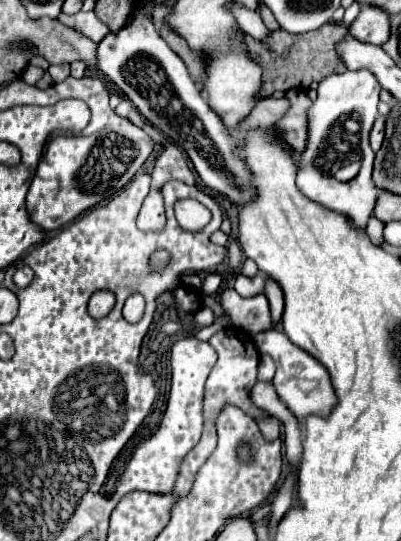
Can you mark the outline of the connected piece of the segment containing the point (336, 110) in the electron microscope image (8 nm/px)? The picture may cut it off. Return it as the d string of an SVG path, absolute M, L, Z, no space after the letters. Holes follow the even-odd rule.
M368 69L344 71L340 75L328 75L318 85L318 97L308 111L308 145L300 159L300 171L296 177L298 189L312 201L350 217L354 223L368 221L378 199L378 191L372 185L374 151L368 143L368 133L378 113L380 83ZM340 157L360 157L360 171L352 181L338 181L334 171L340 165Z

